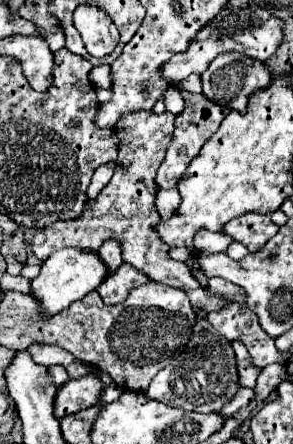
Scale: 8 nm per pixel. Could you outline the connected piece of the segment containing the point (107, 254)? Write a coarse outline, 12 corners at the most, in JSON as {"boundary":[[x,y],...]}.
{"boundary":[[116,241],[102,243],[98,255],[110,273],[122,265],[122,247]]}

